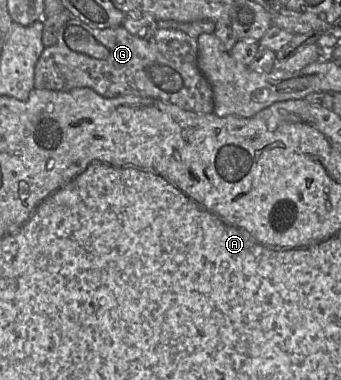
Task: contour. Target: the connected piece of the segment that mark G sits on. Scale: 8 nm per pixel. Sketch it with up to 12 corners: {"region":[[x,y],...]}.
{"region":[[76,18],[34,88],[214,110],[198,41]]}

